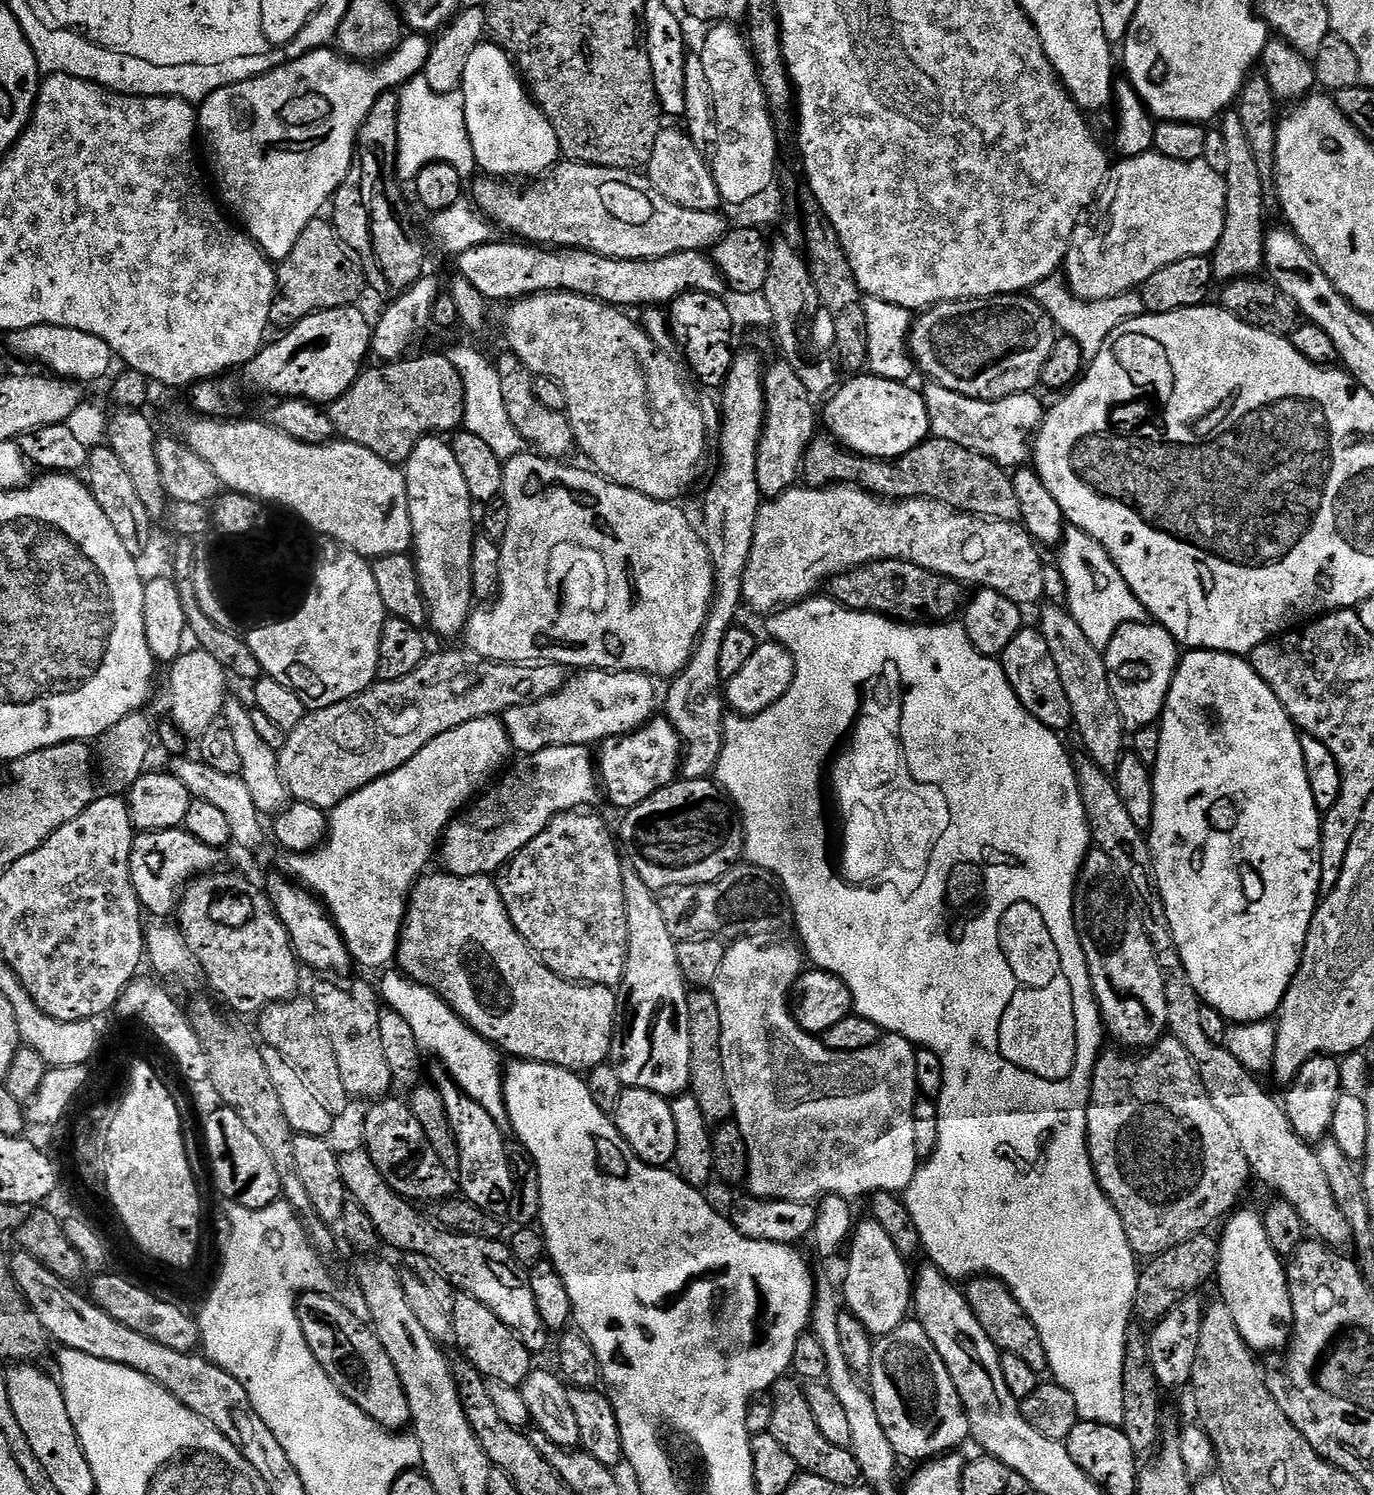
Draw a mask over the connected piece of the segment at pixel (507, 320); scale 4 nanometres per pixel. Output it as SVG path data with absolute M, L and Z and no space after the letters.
M537 292L534 296L521 296L519 300L513 300L507 305L508 313L504 316L504 332L508 335L508 344L511 355L516 356L528 367L533 377L548 376L557 380L566 394L566 415L572 433L576 439L575 447L580 448L588 455L587 463L599 475L607 480L613 480L623 488L629 488L635 492L646 494L655 500L679 501L679 496L692 484L696 476L696 467L704 456L704 416L696 409L694 401L688 397L680 376L671 368L669 361L657 351L650 337L634 319L627 316L627 311L621 310L617 305L606 304L602 300L593 300L590 296L579 296L577 292Z

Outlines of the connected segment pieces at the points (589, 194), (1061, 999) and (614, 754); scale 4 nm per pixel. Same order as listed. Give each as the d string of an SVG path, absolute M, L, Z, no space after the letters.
M561 161L540 181L526 190L517 190L494 178L480 178L474 183L473 201L477 208L495 223L511 230L519 239L538 246L553 246L564 250L587 250L612 260L660 259L680 251L707 251L730 230L719 211L687 210L654 189L647 175L626 168L595 167L576 161Z
M1056 980L1056 984L1052 984L1052 988L1044 988L1044 992L1014 995L999 1027L1000 1036L1013 1043L1012 1051L1004 1050L1010 1062L1027 1067L1045 1078L1063 1077L1073 1071L1072 1060L1076 1055L1072 1052L1072 1039L1078 1035L1078 1009L1068 1000L1068 991L1066 980Z
M653 718L629 736L614 736L601 741L596 754L596 771L609 800L619 810L627 810L646 802L650 794L672 782L682 759L682 745L671 722Z

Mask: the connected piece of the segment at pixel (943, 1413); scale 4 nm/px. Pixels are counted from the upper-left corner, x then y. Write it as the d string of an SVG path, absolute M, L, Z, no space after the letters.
M907 1319L890 1334L879 1337L873 1343L872 1365L866 1374L866 1380L870 1385L878 1422L882 1424L882 1430L890 1442L890 1446L897 1449L903 1459L905 1456L908 1460L929 1459L928 1461L931 1461L933 1458L940 1458L951 1453L955 1449L952 1448L955 1444L969 1439L968 1416L964 1413L964 1407L958 1398L958 1390L938 1354L938 1350L934 1350L926 1330L921 1326L919 1320Z

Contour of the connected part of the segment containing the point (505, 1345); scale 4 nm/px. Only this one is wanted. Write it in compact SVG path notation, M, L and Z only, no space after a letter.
M463 1294L457 1297L450 1304L450 1313L454 1332L457 1334L455 1347L464 1355L461 1357L489 1381L497 1380L500 1384L513 1386L523 1384L525 1378L534 1370L533 1353L486 1306L482 1306L482 1302Z

